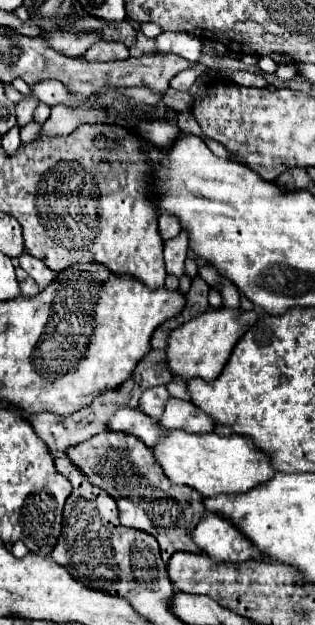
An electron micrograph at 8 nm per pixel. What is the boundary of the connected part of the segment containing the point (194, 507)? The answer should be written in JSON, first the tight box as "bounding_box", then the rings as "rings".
{"bounding_box":[65,431,205,563],"rings":[[[105,431],[65,449],[65,453],[91,485],[107,491],[117,501],[121,525],[145,531],[159,541],[165,563],[177,551],[201,553],[191,533],[205,513],[203,497],[187,485],[171,483],[153,457],[153,451],[139,437],[121,431]]]}

